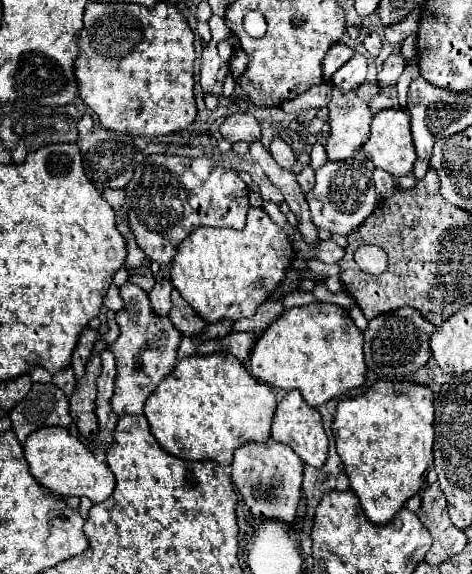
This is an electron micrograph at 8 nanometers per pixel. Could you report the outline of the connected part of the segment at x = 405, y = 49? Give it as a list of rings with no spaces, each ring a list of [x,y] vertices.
[[[410,35],[408,39],[404,39],[404,43],[402,43],[402,49],[400,49],[400,53],[404,55],[404,59],[410,63],[412,59],[414,59],[414,55],[416,55],[416,37],[414,35]]]

